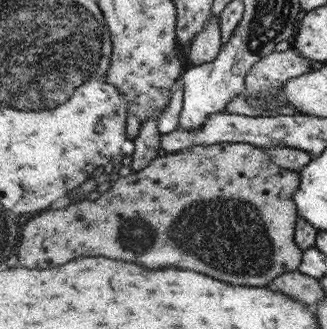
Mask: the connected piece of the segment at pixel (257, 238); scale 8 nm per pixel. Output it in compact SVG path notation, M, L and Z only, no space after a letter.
M222 143L212 146L192 146L167 156L159 157L149 168L115 180L112 188L97 200L84 201L81 204L70 205L65 209L41 212L24 226L23 236L19 243L19 266L32 266L32 268L52 268L52 264L62 266L80 257L108 257L114 260L128 258L128 262L140 262L148 268L168 268L168 264L180 266L182 270L194 270L208 274L220 282L236 284L236 286L262 286L266 287L276 277L285 273L292 273L299 269L302 250L295 242L295 226L298 221L298 208L295 206L295 190L299 188L302 176L296 170L280 167L264 152L264 149L247 143Z

